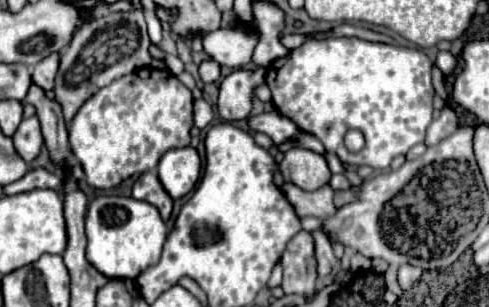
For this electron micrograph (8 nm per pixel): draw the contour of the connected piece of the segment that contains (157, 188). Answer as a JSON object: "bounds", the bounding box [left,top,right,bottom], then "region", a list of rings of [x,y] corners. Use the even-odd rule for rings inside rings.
{"bounds":[131,172,173,220],"region":[[[143,172],[139,176],[139,180],[133,184],[131,196],[137,198],[137,200],[145,200],[145,202],[153,204],[161,212],[161,218],[169,220],[171,208],[173,208],[173,200],[163,190],[163,186],[161,186],[161,182],[159,182],[155,172]]]}

